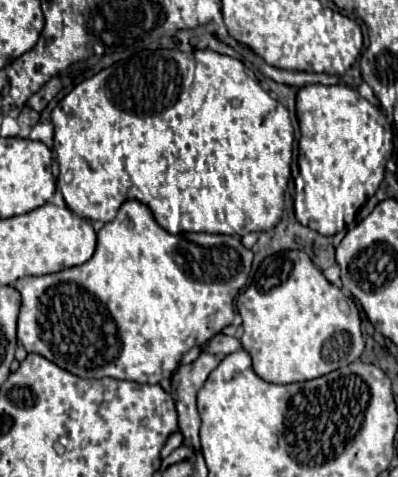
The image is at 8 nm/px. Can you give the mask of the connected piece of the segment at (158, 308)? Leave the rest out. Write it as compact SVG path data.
M129 199L121 205L119 213L115 215L113 221L105 223L103 229L97 233L97 249L89 261L83 265L63 269L51 275L41 275L41 277L23 277L15 283L15 289L21 295L21 309L19 309L19 321L17 321L17 339L19 343L27 349L27 353L37 353L43 355L45 359L53 361L61 369L83 377L83 379L101 379L101 377L113 377L113 379L125 379L125 381L135 381L135 383L161 383L171 379L175 369L179 367L181 357L191 349L197 347L205 341L209 341L213 335L221 333L227 325L233 323L235 317L235 297L237 293L245 287L249 269L251 269L253 253L243 247L241 239L237 235L209 235L209 233L181 233L181 235L171 235L163 227L157 225L153 219L149 207L145 207L141 201Z

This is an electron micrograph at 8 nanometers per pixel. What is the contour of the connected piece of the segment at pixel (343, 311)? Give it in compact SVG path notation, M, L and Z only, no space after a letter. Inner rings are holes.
M279 251L269 255L259 265L251 285L237 297L237 311L243 319L241 345L253 359L253 371L269 383L297 383L327 375L359 359L365 347L355 301L327 281L305 251Z

